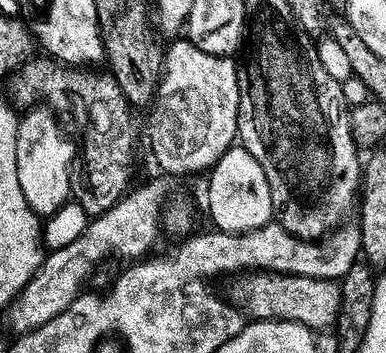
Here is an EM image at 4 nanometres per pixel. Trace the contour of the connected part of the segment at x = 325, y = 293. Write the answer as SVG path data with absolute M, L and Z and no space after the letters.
M243 273L231 281L230 302L252 320L303 323L316 333L327 331L330 327L332 330L338 324L343 289L334 279L310 279L278 273Z

